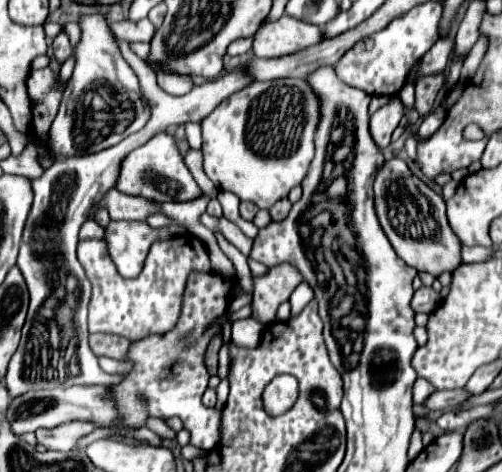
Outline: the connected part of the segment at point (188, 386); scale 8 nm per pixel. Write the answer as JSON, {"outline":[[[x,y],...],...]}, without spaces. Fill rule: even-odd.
{"outline":[[[191,273],[183,297],[181,317],[175,329],[165,335],[151,335],[141,341],[135,341],[129,351],[129,361],[135,363],[133,371],[125,375],[125,379],[113,387],[113,393],[119,401],[119,409],[125,417],[125,423],[145,425],[147,415],[153,417],[179,417],[185,429],[191,431],[191,445],[211,451],[221,441],[221,411],[215,407],[205,407],[201,403],[201,395],[207,389],[209,373],[203,363],[205,349],[211,337],[219,331],[207,329],[219,315],[225,313],[229,293],[235,285],[235,279],[217,275],[217,273]],[[139,395],[145,395],[149,405],[139,403]]]}

